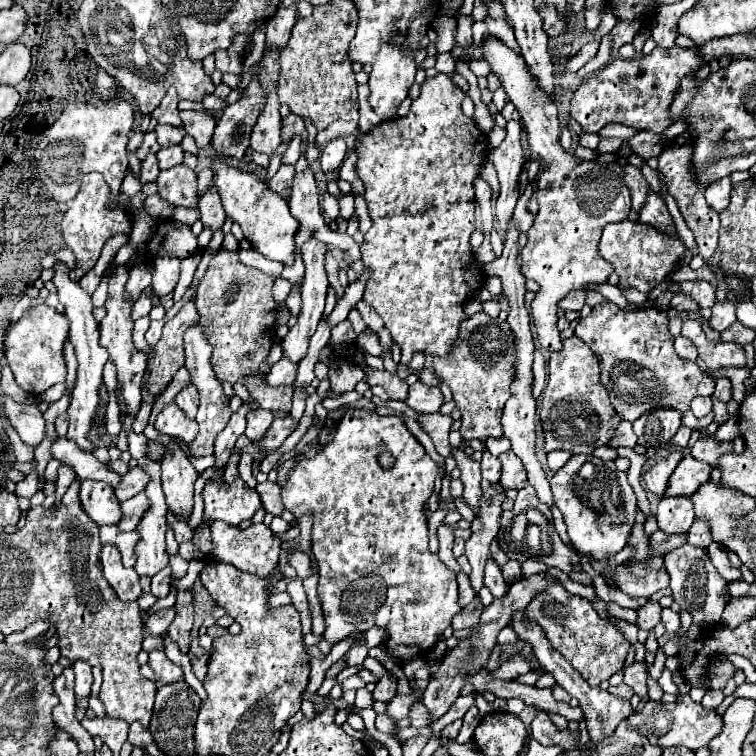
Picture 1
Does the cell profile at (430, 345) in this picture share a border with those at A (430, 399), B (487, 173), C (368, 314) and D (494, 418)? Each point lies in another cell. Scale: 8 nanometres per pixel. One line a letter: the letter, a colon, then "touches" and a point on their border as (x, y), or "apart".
A: apart
B: touches (482, 165)
C: touches (375, 311)
D: touches (454, 343)

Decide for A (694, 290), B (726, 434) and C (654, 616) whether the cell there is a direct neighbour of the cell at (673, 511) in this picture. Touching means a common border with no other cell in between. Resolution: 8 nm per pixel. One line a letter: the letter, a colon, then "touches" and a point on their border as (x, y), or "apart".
A: apart
B: apart
C: apart

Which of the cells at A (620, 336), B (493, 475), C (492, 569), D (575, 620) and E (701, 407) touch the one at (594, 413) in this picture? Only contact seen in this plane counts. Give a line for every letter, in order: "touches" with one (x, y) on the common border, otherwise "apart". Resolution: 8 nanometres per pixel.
A: touches (599, 375)
B: apart
C: apart
D: apart
E: apart

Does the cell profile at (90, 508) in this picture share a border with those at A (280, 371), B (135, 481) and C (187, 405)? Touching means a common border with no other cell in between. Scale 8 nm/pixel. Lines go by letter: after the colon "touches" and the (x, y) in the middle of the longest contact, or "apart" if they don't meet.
A: apart
B: touches (116, 496)
C: apart

